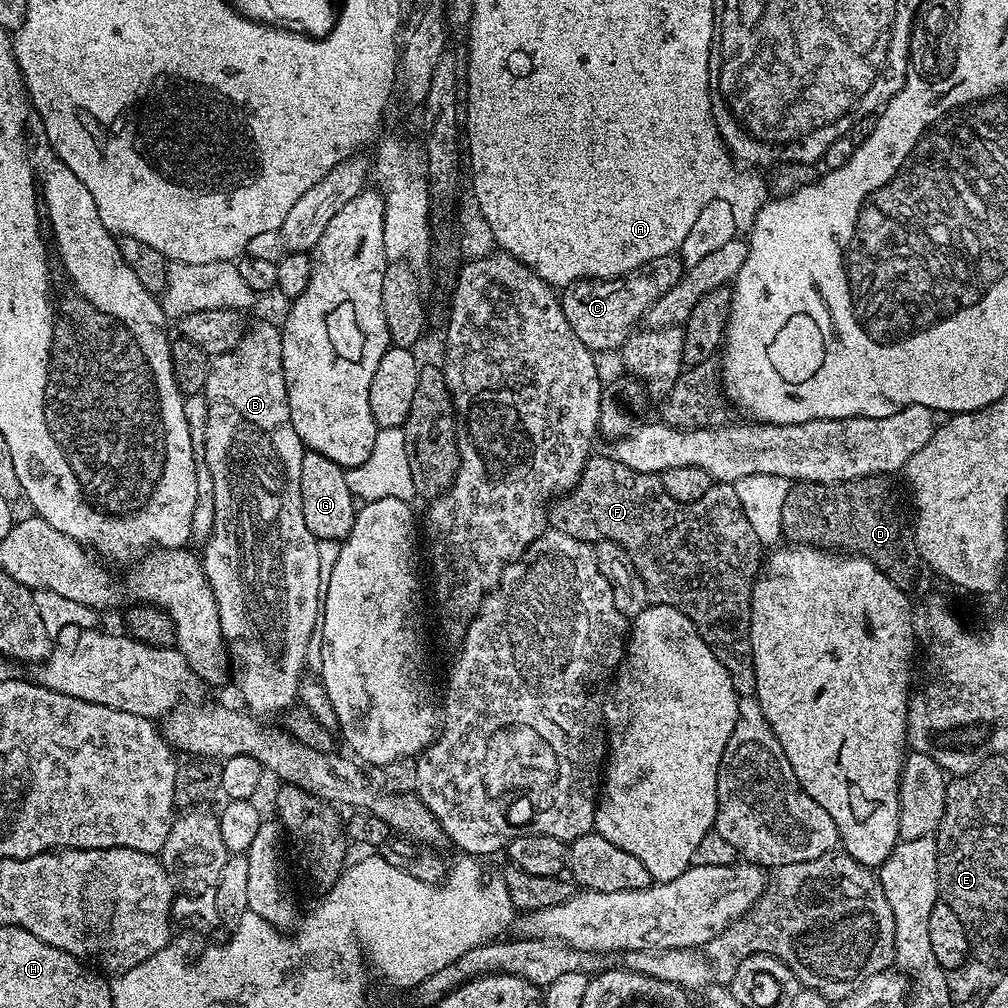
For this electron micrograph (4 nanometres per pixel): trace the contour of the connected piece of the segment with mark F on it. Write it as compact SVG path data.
M589 455L578 482L568 491L566 498L557 499L551 505L551 527L562 534L570 534L570 538L589 542L618 542L618 546L630 554L642 582L646 582L649 601L686 614L710 650L714 650L714 658L726 666L726 674L730 674L730 686L734 686L736 695L755 696L756 671L750 622L752 587L762 567L762 545L758 534L754 534L750 526L747 514L742 510L742 502L738 502L735 484L713 483L704 497L698 498L698 502L683 504L674 502L674 498L666 494L657 473L635 472L611 455L596 455Z

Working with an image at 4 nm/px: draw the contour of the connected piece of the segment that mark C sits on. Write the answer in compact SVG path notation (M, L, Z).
M673 254L654 258L638 266L633 272L627 272L622 278L607 282L577 280L576 283L567 285L562 292L566 322L570 322L570 330L574 330L578 338L582 338L584 345L593 354L615 353L628 341L639 325L636 323L639 320L641 323L647 317L650 306L654 306L654 302L658 302L658 298L662 298L662 294L666 294L670 286L679 282L683 272L679 255Z

